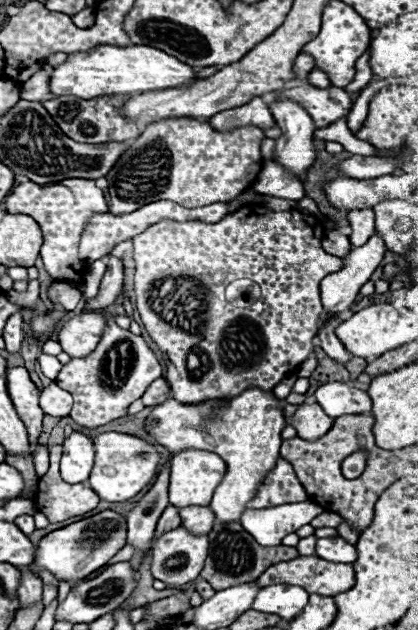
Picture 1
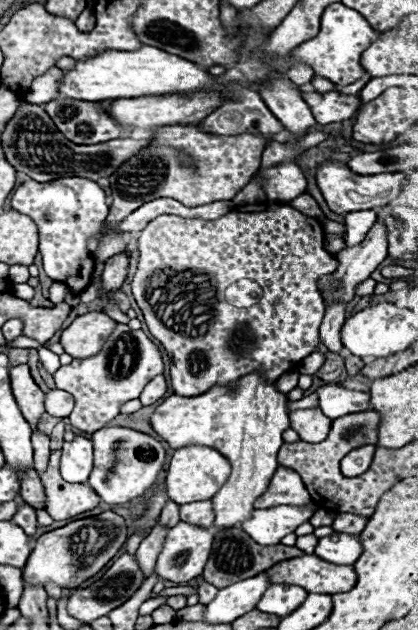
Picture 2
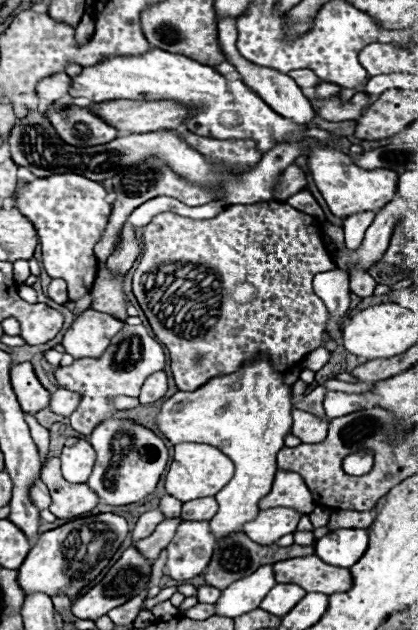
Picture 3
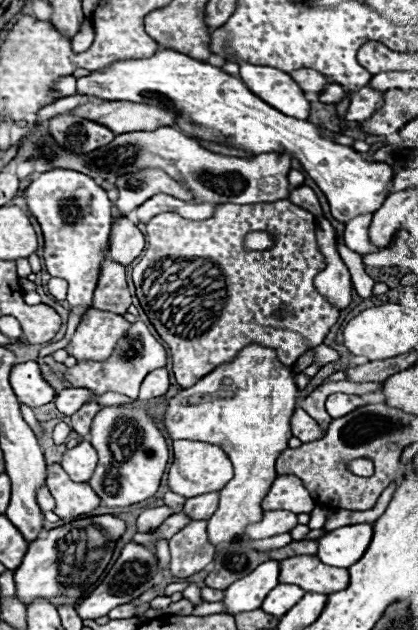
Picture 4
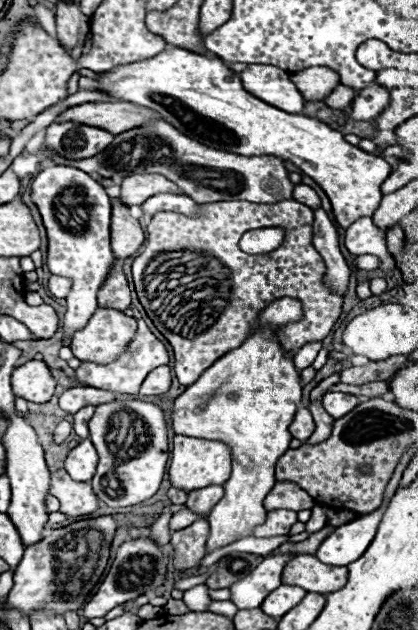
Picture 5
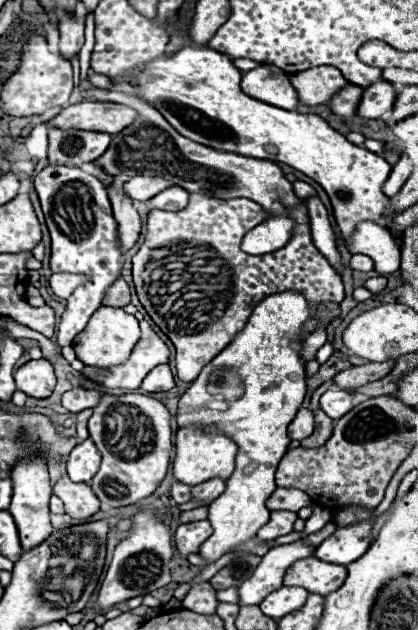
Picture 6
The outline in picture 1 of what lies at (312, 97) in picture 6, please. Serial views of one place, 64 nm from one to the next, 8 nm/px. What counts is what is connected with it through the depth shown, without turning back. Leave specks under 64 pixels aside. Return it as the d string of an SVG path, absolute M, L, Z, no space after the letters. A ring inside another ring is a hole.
M300 52L298 58L296 58L296 62L294 62L294 74L296 74L296 78L308 76L312 72L312 68L314 68L312 56L306 56L304 52Z

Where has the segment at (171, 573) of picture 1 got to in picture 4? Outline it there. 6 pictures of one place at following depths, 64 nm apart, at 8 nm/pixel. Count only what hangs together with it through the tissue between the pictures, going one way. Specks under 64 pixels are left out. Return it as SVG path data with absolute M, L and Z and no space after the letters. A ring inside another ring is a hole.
M192 520L170 540L170 572L188 578L204 570L214 558L214 546L206 534L206 520Z

